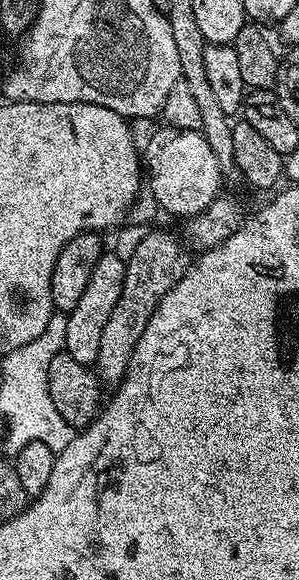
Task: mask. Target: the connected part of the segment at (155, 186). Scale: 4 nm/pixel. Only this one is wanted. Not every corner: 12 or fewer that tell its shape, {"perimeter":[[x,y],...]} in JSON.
{"perimeter":[[157,128],[146,185],[165,213],[206,212],[224,179],[199,130]]}

